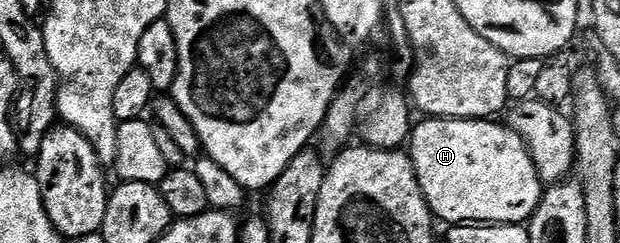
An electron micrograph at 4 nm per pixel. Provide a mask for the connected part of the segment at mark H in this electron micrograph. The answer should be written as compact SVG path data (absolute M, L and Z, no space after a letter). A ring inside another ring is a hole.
M424 119L410 134L410 156L422 195L433 218L447 223L491 223L519 225L534 215L545 191L538 171L528 154L528 143L507 124L496 119Z

